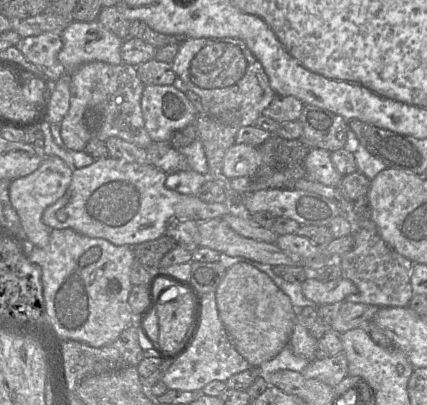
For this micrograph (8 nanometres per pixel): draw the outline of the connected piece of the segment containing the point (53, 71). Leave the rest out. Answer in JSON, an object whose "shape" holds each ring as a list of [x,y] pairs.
{"shape":[[[44,32],[37,36],[29,36],[23,38],[16,47],[46,76],[49,88],[50,83],[55,83],[66,73],[64,66],[57,59],[63,47],[61,34]]]}

